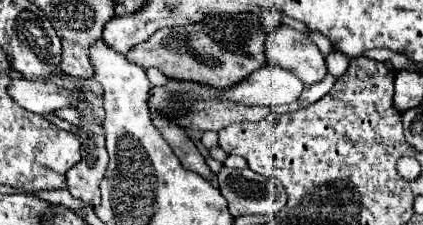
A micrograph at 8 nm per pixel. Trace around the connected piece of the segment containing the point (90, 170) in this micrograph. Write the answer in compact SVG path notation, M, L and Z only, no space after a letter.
M81 97L81 103L77 103L75 107L79 113L81 113L81 123L77 125L79 131L77 131L77 137L81 141L81 161L71 169L67 171L67 183L69 183L69 193L87 203L89 207L99 207L101 203L101 193L99 193L99 183L105 175L105 169L107 169L107 163L109 163L109 157L107 157L107 149L105 149L105 133L103 133L103 125L101 121L95 119L93 111L95 107L87 101L87 97Z

